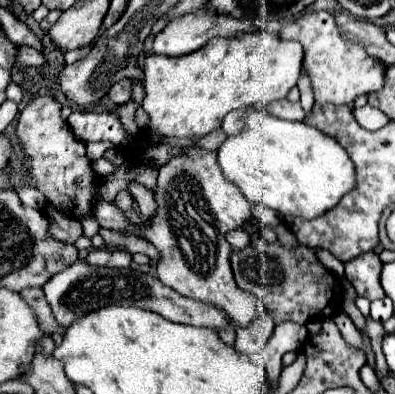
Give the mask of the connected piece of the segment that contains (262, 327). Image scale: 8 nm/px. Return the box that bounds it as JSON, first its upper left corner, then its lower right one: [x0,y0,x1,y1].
[235,314,273,360]

